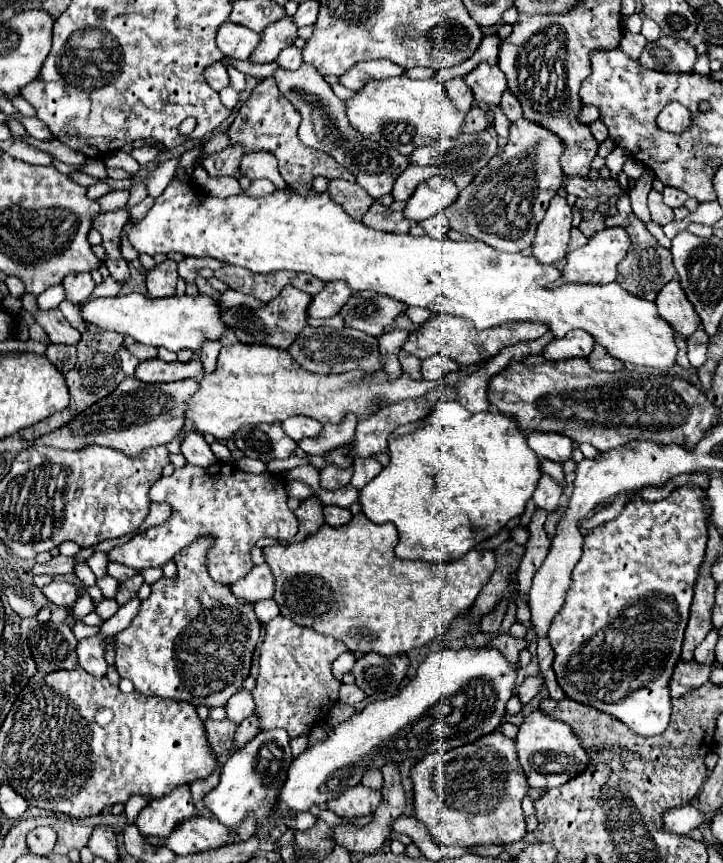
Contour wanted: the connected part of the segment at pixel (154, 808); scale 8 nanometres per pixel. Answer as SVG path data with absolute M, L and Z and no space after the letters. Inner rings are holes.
M184 785L176 789L176 793L164 797L164 801L156 801L156 805L148 805L148 809L142 809L136 819L136 827L146 837L166 839L180 821L190 819L192 815L194 815L192 795Z

